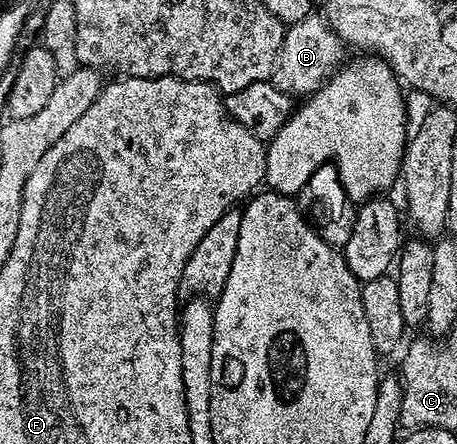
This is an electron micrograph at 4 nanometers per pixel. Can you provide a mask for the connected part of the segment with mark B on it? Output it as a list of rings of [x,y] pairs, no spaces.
[[[310,16],[292,23],[283,36],[283,48],[273,65],[272,81],[279,92],[290,96],[308,96],[319,89],[333,71],[342,65],[341,49],[343,43],[339,35],[321,16]]]

